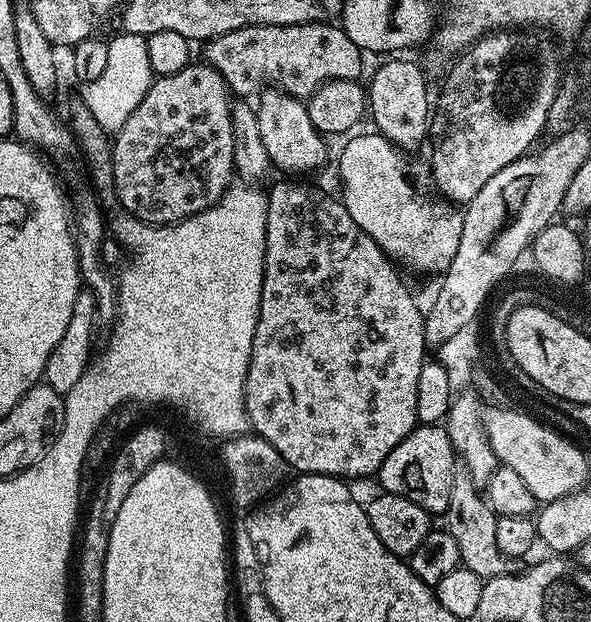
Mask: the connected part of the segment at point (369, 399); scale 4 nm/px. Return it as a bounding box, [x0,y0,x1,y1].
[245,180,427,479]

